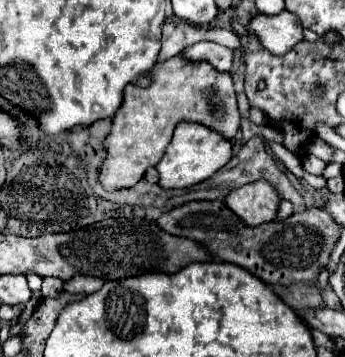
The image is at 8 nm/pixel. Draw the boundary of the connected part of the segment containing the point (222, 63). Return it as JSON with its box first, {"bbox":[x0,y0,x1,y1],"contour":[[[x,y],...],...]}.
{"bbox":[181,42,233,72],"contour":[[[197,42],[181,50],[181,56],[185,60],[205,60],[211,62],[221,72],[233,70],[233,50],[225,48],[215,42]]]}

